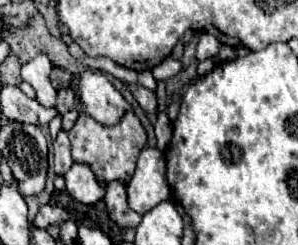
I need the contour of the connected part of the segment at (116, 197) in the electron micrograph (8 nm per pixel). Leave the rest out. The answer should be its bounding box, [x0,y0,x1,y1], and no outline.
[104,182,141,228]

